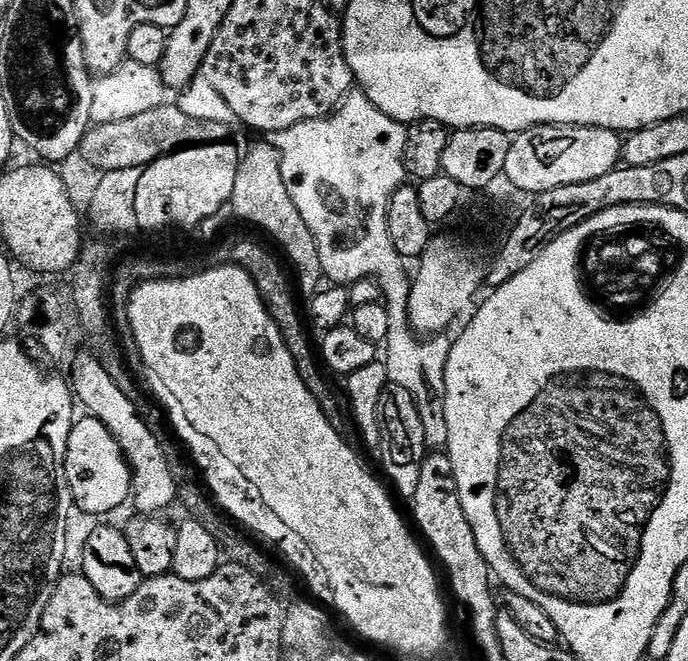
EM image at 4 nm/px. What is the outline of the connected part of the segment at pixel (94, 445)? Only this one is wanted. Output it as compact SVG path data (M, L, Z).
M84 414L73 423L70 442L66 450L64 459L64 477L68 479L68 491L72 494L72 503L78 509L89 508L92 512L112 512L115 508L120 508L125 503L129 503L132 494L132 471L128 469L128 459L122 454L118 442L92 416Z

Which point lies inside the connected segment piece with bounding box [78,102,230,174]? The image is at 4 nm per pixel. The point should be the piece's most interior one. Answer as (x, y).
(136, 142)

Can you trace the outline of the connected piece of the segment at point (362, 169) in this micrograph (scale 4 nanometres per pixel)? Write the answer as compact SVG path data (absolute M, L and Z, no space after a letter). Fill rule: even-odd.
M356 90L345 96L343 104L331 116L323 120L307 120L298 126L290 126L290 130L271 133L270 144L280 156L282 182L286 182L290 199L294 206L298 206L298 214L307 217L311 223L325 277L336 286L350 286L359 280L376 280L380 283L390 314L390 334L386 341L388 357L383 357L382 363L388 371L389 381L402 386L402 390L408 391L410 398L414 398L414 406L418 406L425 433L432 434L446 429L446 362L450 358L452 340L444 334L421 338L412 329L408 317L412 289L410 272L404 269L404 257L394 250L394 242L390 242L388 207L390 198L394 198L397 190L406 184L404 151L407 133L405 125L382 114L382 110L378 110L378 106L374 106L368 96Z

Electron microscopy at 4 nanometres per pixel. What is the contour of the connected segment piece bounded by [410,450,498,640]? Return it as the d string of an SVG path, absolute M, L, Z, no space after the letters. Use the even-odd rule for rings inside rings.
M440 450L440 452L436 452L433 454L425 455L424 461L420 464L422 466L422 474L418 474L418 490L415 494L413 494L410 497L410 504L412 504L412 516L414 519L416 519L416 524L418 527L420 527L419 535L423 537L425 536L426 539L428 539L427 547L430 549L432 547L431 555L435 557L435 559L438 561L440 559L439 567L442 569L444 567L444 572L446 575L448 575L448 584L450 587L452 587L452 592L454 595L456 595L456 600L460 604L464 604L464 608L466 611L468 611L468 616L470 619L472 619L472 633L471 635L474 637L474 640L498 640L498 630L496 629L496 614L498 611L498 600L496 597L496 600L494 597L492 597L492 584L494 585L493 577L490 575L490 569L488 566L488 563L486 562L486 558L482 554L482 550L478 550L478 542L474 538L474 530L470 526L470 522L466 518L466 514L462 510L462 502L460 501L460 495L458 494L458 482L456 481L456 475L454 474L454 466L452 465L452 459L448 456L447 451Z

